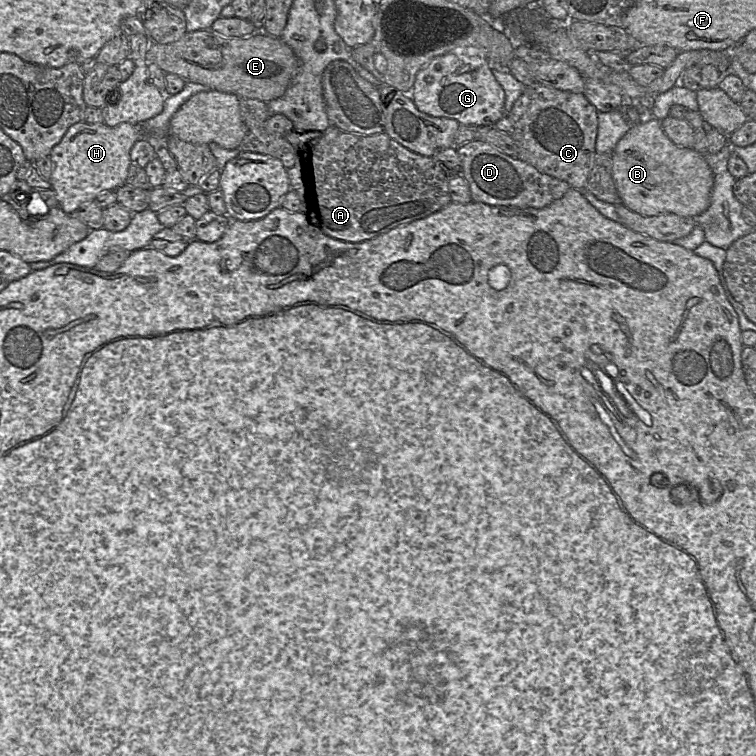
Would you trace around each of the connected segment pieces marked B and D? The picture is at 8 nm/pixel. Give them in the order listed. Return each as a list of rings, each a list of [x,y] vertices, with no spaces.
[[[654,117],[632,125],[611,153],[612,177],[621,204],[647,217],[674,213],[696,218],[708,208],[714,184],[704,156],[693,148],[675,145]]]
[[[480,139],[456,148],[461,159],[461,175],[469,184],[472,201],[492,206],[540,209],[561,198],[571,188],[567,182],[541,173],[531,164],[504,154]]]

